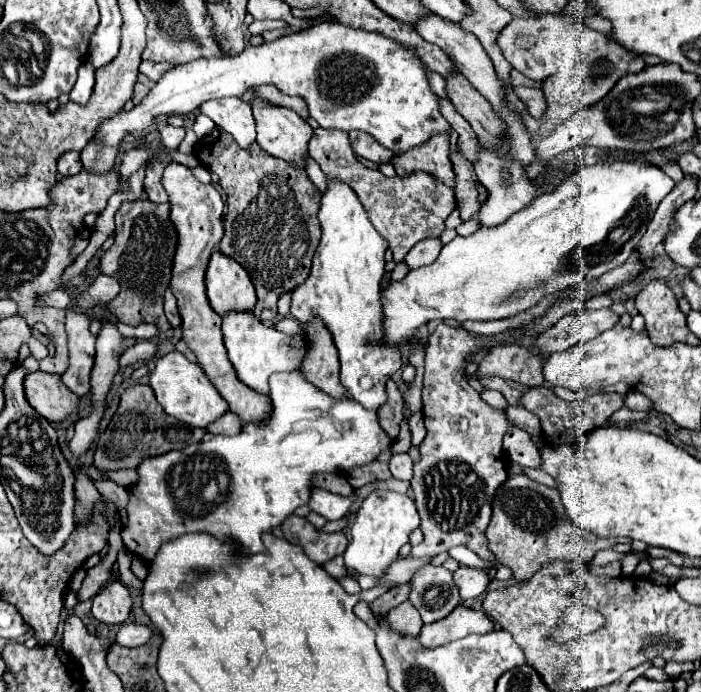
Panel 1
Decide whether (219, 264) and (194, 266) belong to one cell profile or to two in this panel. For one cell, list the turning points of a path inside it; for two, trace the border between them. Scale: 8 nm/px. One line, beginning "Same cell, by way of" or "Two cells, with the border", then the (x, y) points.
Two cells, with the border (217, 249), (210, 256), (205, 271), (205, 285), (206, 294), (214, 312), (221, 315)

